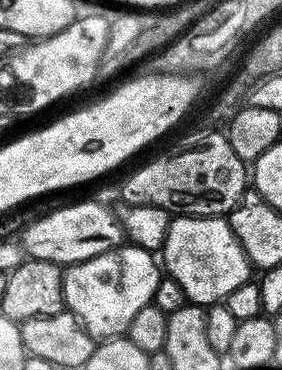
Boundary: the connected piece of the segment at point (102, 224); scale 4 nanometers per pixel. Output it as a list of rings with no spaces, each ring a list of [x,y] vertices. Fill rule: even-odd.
[[[92,199],[54,208],[49,215],[34,220],[25,229],[24,239],[22,238],[25,256],[61,265],[90,261],[90,257],[98,257],[102,253],[113,251],[115,247],[125,246],[125,243],[124,226],[120,223],[117,212]]]

